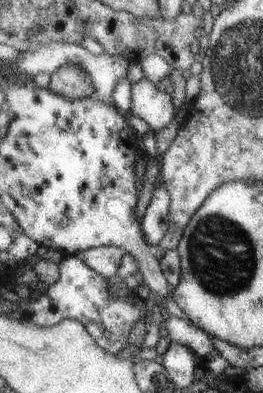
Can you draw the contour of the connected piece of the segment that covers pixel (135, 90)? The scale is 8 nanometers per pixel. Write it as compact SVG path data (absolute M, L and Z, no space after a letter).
M143 76L130 83L130 107L127 112L140 117L155 133L165 127L173 117L169 94L159 91L154 83Z

